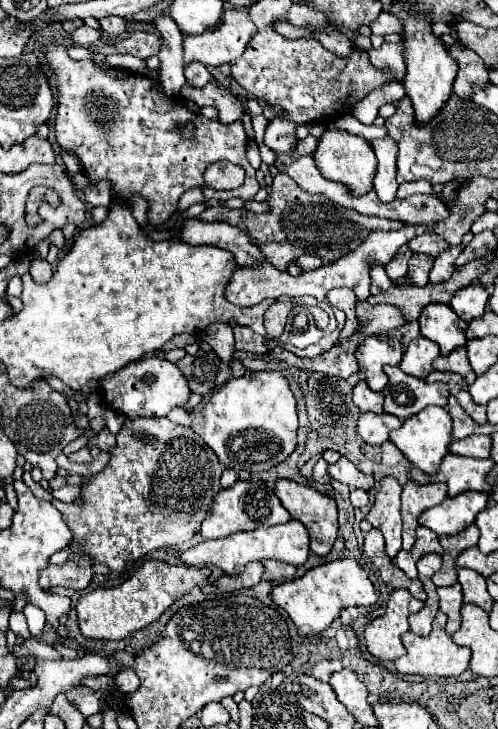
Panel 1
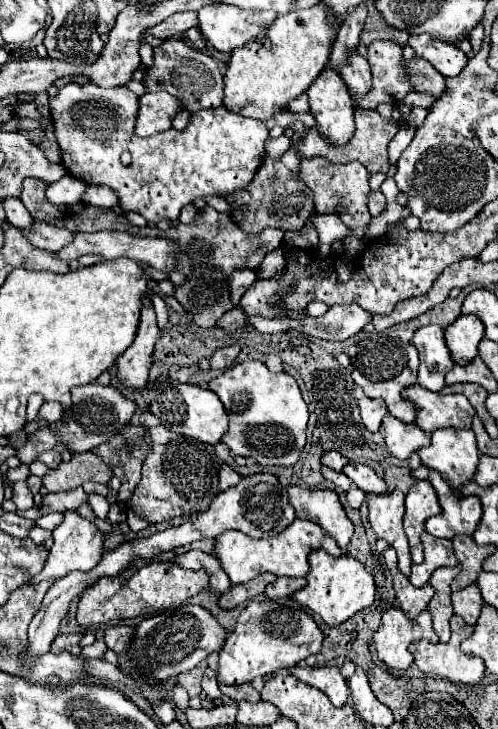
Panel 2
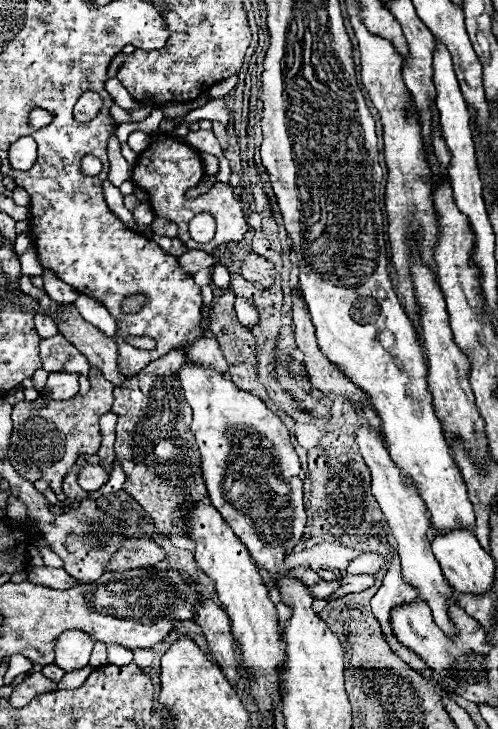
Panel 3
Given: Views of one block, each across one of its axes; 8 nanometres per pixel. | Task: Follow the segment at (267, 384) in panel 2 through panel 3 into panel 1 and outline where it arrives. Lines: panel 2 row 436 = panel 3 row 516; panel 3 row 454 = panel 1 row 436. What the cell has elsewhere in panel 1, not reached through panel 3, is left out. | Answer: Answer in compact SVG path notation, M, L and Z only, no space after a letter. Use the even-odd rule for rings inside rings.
M278 370L246 372L240 378L232 378L200 410L186 412L184 408L176 408L174 412L168 414L168 418L176 424L190 426L216 452L220 464L226 468L232 468L236 472L240 472L240 470L246 470L246 472L270 470L276 464L284 462L296 448L296 432L298 432L296 398L288 386L288 380Z

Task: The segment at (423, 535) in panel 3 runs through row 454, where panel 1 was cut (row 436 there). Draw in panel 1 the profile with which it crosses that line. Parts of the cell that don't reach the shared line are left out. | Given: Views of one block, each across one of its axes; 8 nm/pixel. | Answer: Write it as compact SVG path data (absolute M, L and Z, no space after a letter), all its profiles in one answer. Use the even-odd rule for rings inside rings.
M366 412L358 420L358 434L372 446L380 446L390 438L390 432L400 428L402 420L390 414Z

